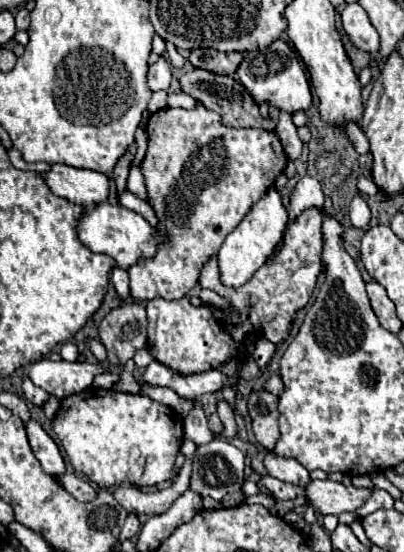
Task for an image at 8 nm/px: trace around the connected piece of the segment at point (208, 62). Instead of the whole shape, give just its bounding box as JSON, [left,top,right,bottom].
[189,49,241,75]

